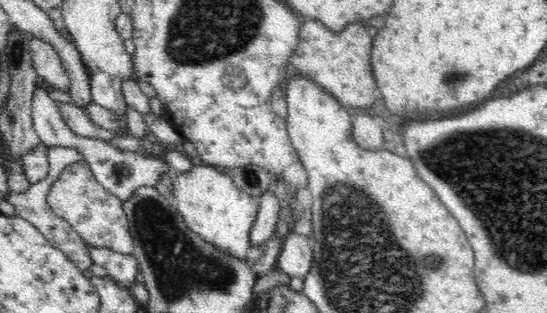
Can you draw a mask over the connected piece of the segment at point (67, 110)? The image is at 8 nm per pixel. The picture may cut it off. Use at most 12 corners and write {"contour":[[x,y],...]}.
{"contour":[[56,102],[64,121],[82,138],[114,140],[74,102]]}

